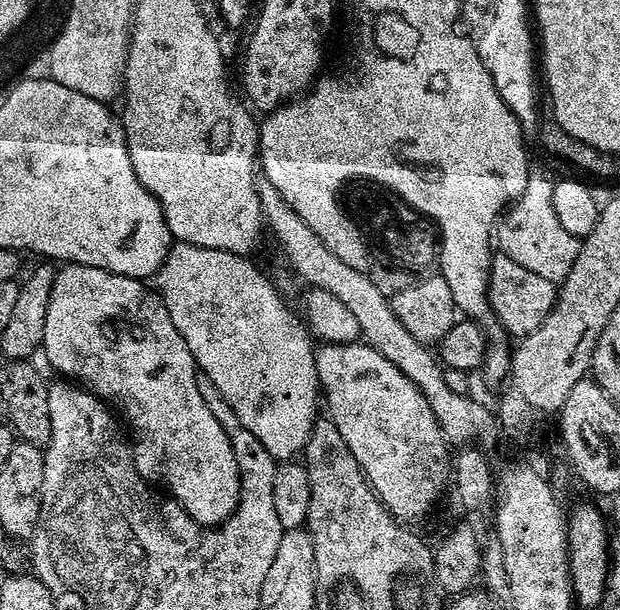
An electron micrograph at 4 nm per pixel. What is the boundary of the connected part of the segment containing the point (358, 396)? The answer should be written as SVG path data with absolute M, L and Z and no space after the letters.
M322 343L316 354L317 382L324 407L325 404L329 407L328 419L332 420L335 430L343 434L343 442L347 442L347 450L355 454L355 462L359 462L367 482L396 520L413 522L409 520L423 519L429 508L436 506L445 484L447 488L451 480L451 448L441 433L435 414L431 414L431 406L427 406L427 398L423 398L415 382L367 343Z

